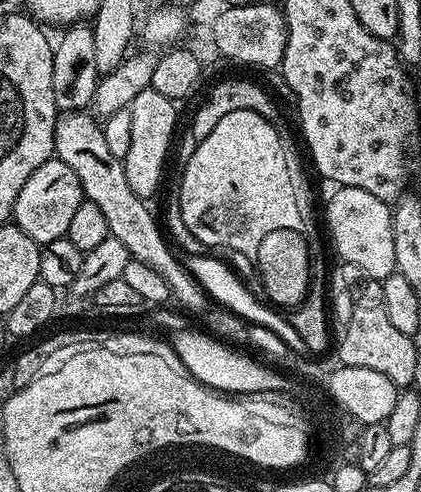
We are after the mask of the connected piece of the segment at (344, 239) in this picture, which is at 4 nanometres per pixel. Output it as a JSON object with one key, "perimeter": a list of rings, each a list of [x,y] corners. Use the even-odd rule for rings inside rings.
{"perimeter":[[[338,187],[335,192],[326,203],[326,227],[330,230],[330,239],[334,242],[334,251],[339,255],[339,260],[359,267],[363,276],[379,281],[395,274],[391,204],[355,187]]]}

